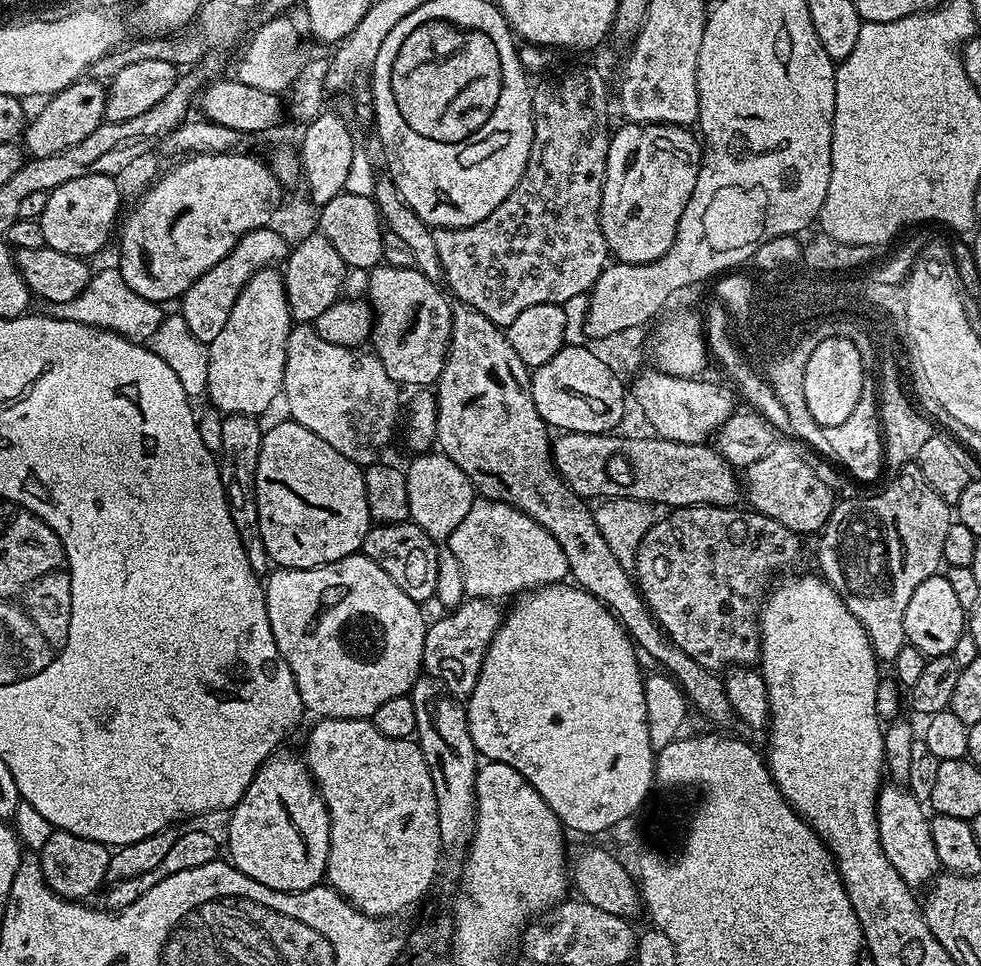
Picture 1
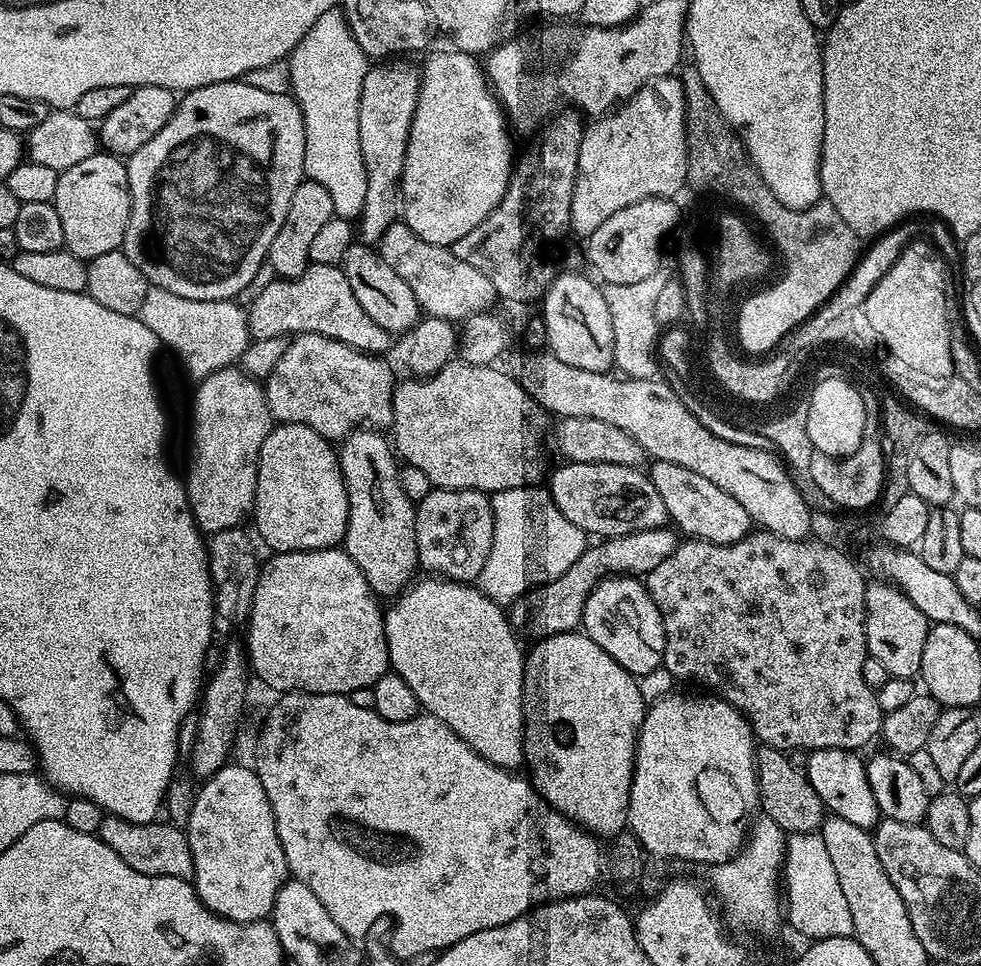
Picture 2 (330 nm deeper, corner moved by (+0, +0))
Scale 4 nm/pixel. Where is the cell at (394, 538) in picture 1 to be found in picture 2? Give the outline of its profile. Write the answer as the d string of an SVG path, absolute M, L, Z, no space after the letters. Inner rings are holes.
M433 487L426 498L416 505L416 541L418 542L419 567L425 573L436 578L458 580L461 582L479 581L482 566L486 566L486 558L490 558L490 542L494 540L494 514L492 502L487 492L470 490L469 488Z

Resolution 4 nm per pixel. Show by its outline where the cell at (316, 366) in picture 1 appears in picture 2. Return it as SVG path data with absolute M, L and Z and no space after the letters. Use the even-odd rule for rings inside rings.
M303 334L289 341L287 350L264 382L264 389L275 421L308 425L334 442L361 426L387 429L393 420L395 385L396 377L383 357L356 351L324 335Z

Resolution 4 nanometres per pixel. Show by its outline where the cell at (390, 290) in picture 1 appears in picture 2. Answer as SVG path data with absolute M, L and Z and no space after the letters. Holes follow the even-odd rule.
M353 242L346 250L342 267L346 278L350 282L350 290L354 290L354 298L358 298L358 306L374 318L382 330L393 334L407 334L416 326L417 320L421 319L422 313L418 306L418 298L414 298L414 292L390 266L381 258L379 251L375 247L363 242Z

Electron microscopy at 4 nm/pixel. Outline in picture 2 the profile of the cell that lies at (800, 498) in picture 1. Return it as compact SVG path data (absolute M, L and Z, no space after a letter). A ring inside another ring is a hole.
M594 462L561 464L561 468L551 469L546 487L552 495L554 506L558 506L563 516L570 518L570 522L574 522L574 526L578 526L589 537L625 536L662 528L669 523L661 495L654 488L650 476L639 467L600 465Z

